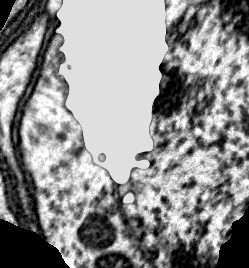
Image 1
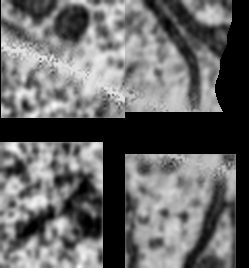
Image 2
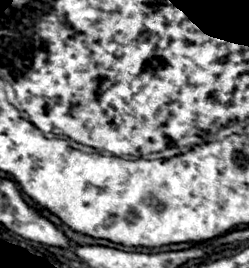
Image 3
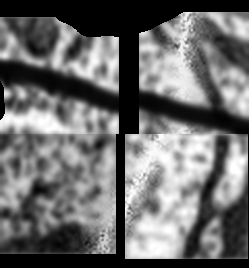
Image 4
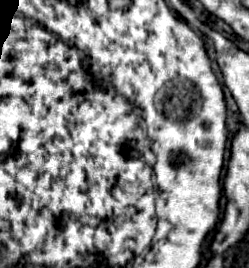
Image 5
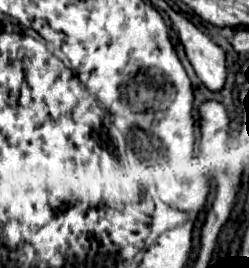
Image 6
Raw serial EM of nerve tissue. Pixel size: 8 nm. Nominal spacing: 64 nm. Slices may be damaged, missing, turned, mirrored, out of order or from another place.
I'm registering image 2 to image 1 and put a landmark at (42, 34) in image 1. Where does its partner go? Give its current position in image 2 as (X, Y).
(227, 208)

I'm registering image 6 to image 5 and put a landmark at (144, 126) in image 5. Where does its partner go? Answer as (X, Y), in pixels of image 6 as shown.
(111, 114)

